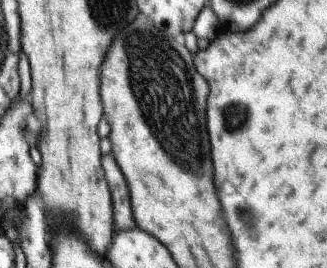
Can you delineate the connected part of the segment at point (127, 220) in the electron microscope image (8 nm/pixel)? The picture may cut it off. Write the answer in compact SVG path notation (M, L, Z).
M113 154L103 156L103 170L105 170L105 178L109 182L111 196L113 196L115 232L129 230L129 228L136 226L136 222L133 220L133 212L131 212L131 202L129 202L129 190L127 190L125 176L123 176L121 168L117 166Z

